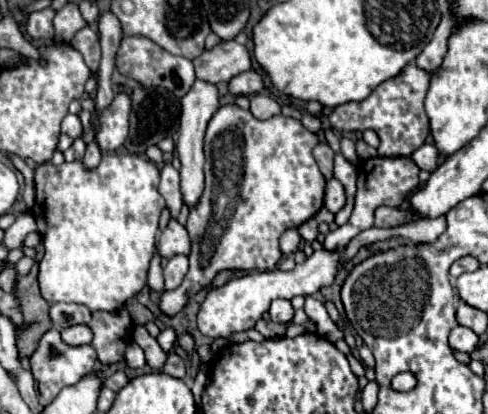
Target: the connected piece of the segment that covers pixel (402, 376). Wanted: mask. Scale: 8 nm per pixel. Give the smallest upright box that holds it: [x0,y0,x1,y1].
[391,372,417,392]

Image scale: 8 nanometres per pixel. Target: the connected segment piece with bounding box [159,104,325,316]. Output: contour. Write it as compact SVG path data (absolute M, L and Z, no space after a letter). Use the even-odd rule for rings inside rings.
M237 104L221 106L209 120L205 134L205 190L199 206L189 212L187 232L193 248L189 254L189 272L179 288L161 294L159 308L165 316L181 312L189 300L209 286L213 278L223 270L275 270L283 252L279 238L289 228L299 228L311 216L323 208L325 178L311 154L319 144L319 136L309 132L301 120L287 118L283 114L269 120L257 120L249 110L241 110Z

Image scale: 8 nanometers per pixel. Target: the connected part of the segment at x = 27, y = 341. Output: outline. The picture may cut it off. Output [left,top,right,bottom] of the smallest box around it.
[15,241,53,358]

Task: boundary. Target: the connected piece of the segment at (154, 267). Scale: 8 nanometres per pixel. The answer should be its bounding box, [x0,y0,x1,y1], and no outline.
[149,252,163,292]

